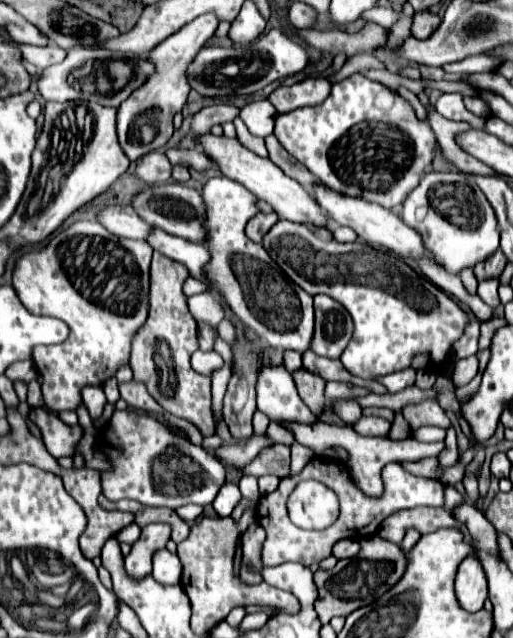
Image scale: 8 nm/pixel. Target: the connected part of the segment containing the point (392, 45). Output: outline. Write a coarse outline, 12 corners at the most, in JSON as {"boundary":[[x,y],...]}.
{"boundary":[[401,17],[391,27],[389,51],[401,45],[401,41],[411,35],[411,17]]}

